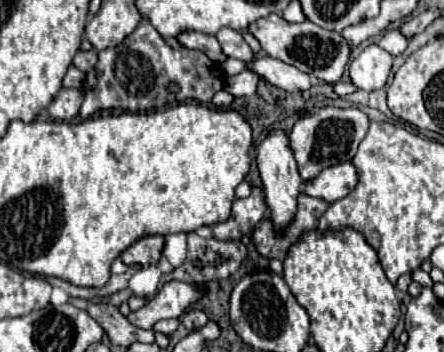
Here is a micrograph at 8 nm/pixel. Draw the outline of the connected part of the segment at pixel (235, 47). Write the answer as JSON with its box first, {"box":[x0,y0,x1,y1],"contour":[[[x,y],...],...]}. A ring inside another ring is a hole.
{"box":[216,28,254,62],"contour":[[[222,28],[218,34],[216,34],[222,50],[226,56],[230,58],[238,58],[242,62],[250,62],[254,58],[254,52],[250,50],[250,46],[244,42],[244,38],[240,36],[240,32],[232,30],[232,28]]]}

